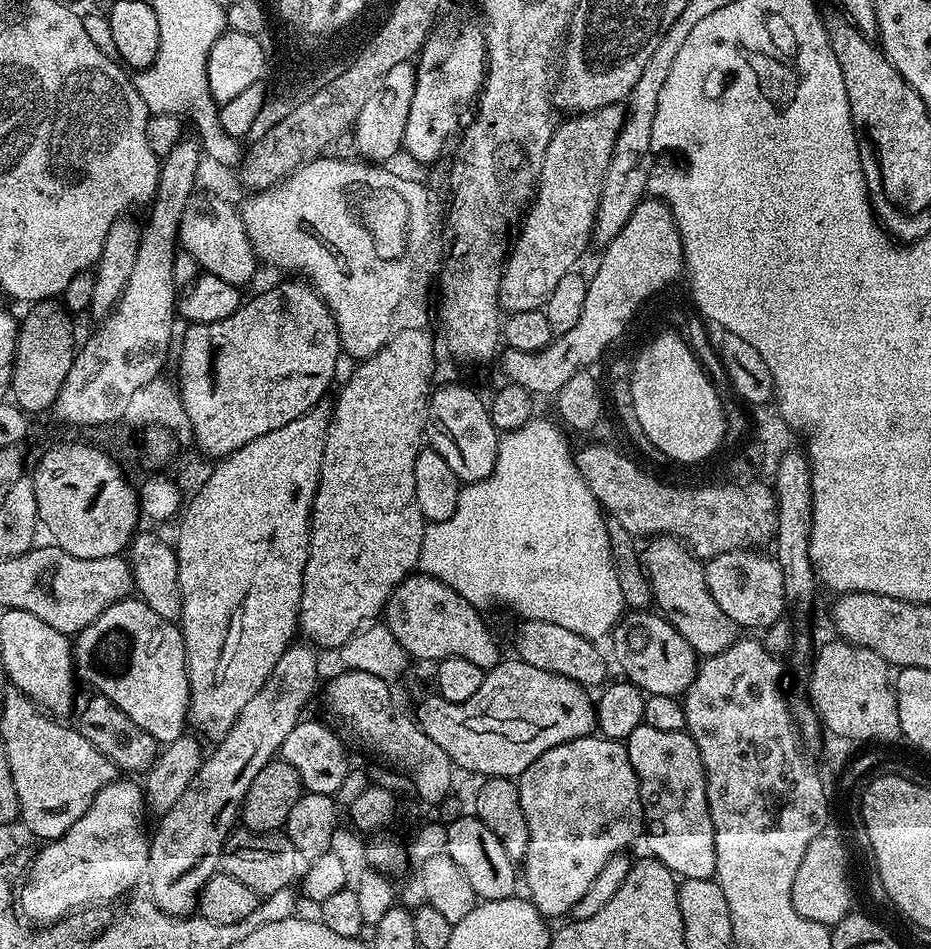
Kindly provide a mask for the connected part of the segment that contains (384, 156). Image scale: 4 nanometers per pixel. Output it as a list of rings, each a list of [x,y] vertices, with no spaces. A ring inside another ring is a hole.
[[[411,63],[391,67],[382,75],[374,94],[363,103],[354,125],[356,145],[360,156],[368,162],[392,162],[396,155],[401,155],[406,134],[406,118],[410,118],[410,102],[414,102],[416,69]]]

